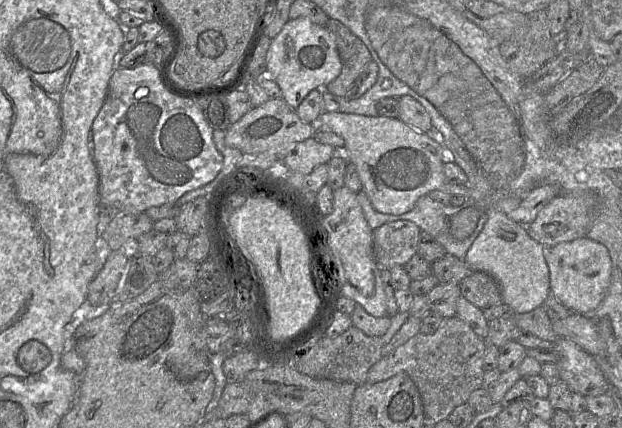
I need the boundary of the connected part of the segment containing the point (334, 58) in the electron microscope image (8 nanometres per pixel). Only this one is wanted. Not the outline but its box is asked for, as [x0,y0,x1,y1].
[267,18,342,109]

